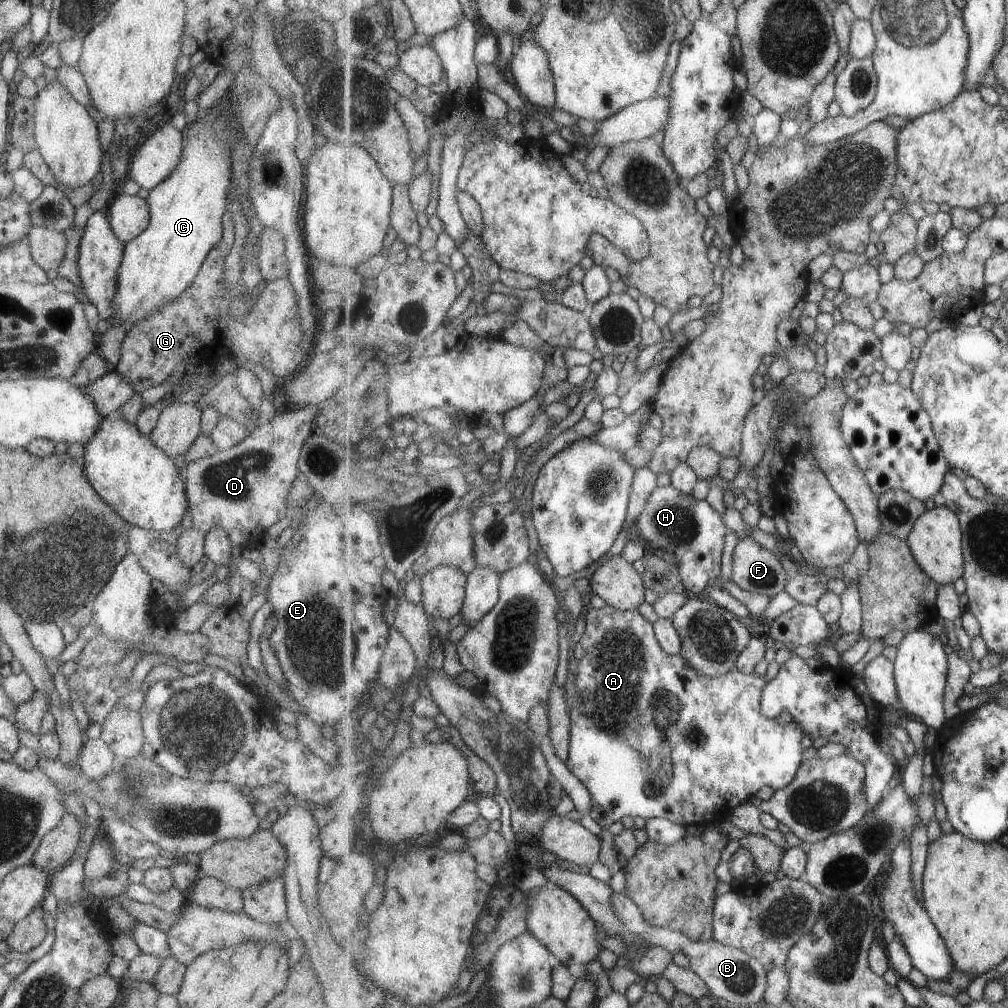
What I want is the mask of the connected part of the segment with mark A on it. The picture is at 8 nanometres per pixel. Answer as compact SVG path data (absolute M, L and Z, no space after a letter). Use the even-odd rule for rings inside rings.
M605 605L603 608L587 608L586 628L580 641L576 644L573 658L569 660L567 670L566 699L572 720L570 757L566 764L569 770L583 781L591 792L591 814L593 818L609 828L611 824L621 820L624 816L640 816L645 819L662 818L671 822L682 824L685 827L698 825L702 829L708 825L716 825L731 818L731 812L743 803L749 802L763 786L770 786L775 790L789 786L797 776L800 766L804 763L803 738L807 731L801 725L791 723L783 726L777 720L767 718L762 711L762 694L769 681L765 676L757 674L743 674L739 670L731 670L723 676L707 676L695 668L691 668L687 661L679 654L667 654L659 642L654 623L648 622L639 614L639 610L627 612L615 610L613 606Z

